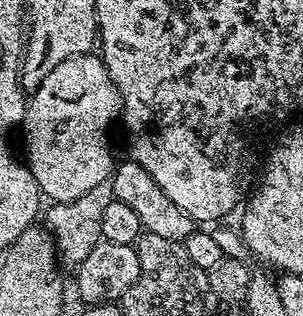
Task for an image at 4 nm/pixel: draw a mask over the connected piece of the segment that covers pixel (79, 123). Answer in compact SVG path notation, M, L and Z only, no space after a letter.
M99 55L58 62L27 97L22 129L24 152L34 182L57 204L74 202L94 186L109 183L114 171L108 127L121 115L120 95Z

